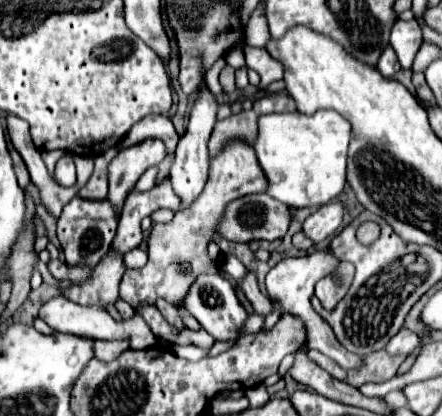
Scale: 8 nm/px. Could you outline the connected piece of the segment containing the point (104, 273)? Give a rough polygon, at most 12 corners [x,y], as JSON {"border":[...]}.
{"border":[[106,254],[86,284],[62,294],[80,306],[114,306],[124,274],[120,256]]}

